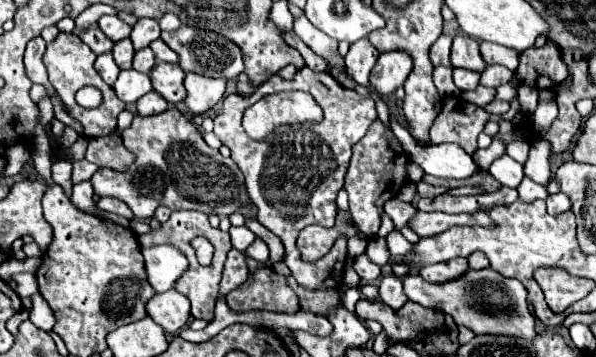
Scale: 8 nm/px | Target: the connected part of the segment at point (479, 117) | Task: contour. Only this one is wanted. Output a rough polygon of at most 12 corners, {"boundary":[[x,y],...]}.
{"boundary":[[446,97],[432,143],[456,143],[470,155],[488,113]]}

